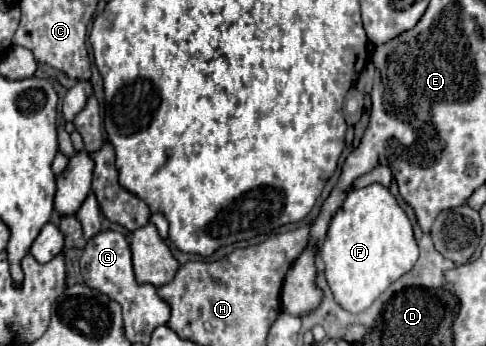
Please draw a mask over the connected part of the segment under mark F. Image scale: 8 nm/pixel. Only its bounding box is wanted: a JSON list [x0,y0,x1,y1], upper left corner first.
[320,183,418,313]

